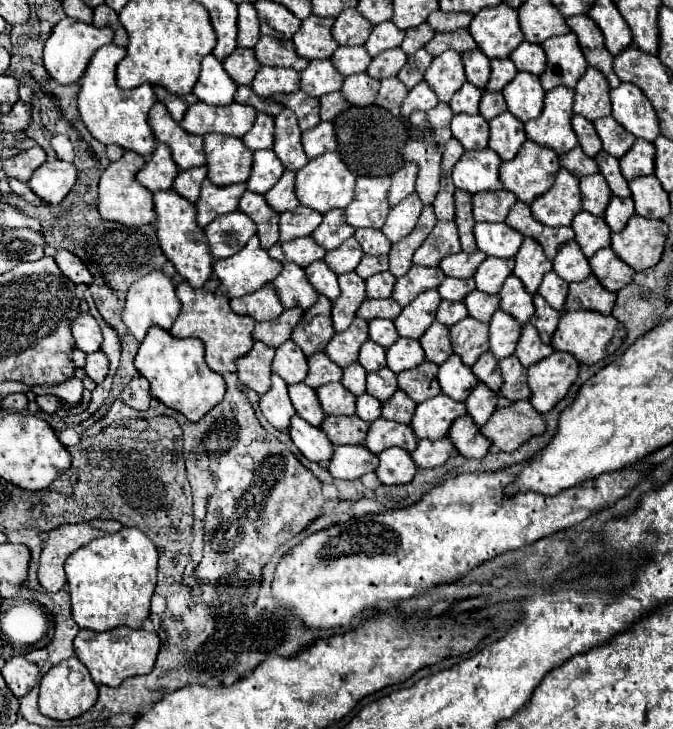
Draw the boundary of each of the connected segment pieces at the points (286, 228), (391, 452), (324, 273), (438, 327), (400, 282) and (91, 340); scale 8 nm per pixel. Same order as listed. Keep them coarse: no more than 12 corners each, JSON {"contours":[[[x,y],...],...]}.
{"contours":[[[298,206],[280,214],[280,242],[310,236],[322,214]],[[406,450],[378,454],[382,484],[408,484],[416,464]],[[316,260],[304,268],[308,282],[332,302],[340,296],[336,274]],[[434,322],[422,336],[426,360],[442,364],[450,354],[448,328]],[[412,266],[396,280],[392,298],[408,306],[420,292],[438,288],[440,268]],[[88,312],[72,320],[74,348],[96,352],[102,342],[98,322]]]}

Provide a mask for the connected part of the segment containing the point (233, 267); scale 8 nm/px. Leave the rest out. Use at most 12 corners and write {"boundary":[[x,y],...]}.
{"boundary":[[252,236],[214,262],[218,294],[252,294],[276,278],[280,262]]}

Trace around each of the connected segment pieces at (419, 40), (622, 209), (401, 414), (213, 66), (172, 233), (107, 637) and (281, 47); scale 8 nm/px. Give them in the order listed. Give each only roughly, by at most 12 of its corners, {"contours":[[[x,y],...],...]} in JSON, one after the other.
{"contours":[[[428,24],[406,30],[400,48],[406,54],[414,54],[434,32]],[[612,196],[604,220],[620,232],[634,214],[632,198]],[[396,390],[382,404],[382,418],[410,424],[416,402]],[[204,56],[192,90],[210,106],[234,102],[234,80],[222,62]],[[154,194],[154,228],[176,272],[200,288],[212,274],[194,204]],[[144,628],[80,630],[74,650],[96,684],[154,668],[160,638]],[[260,36],[254,46],[264,66],[304,70],[308,60],[294,52],[292,40]]]}

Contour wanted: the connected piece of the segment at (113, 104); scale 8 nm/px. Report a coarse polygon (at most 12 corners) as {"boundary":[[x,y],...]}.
{"boundary":[[102,46],[80,80],[90,134],[148,158],[150,84],[116,86],[126,50]]}

